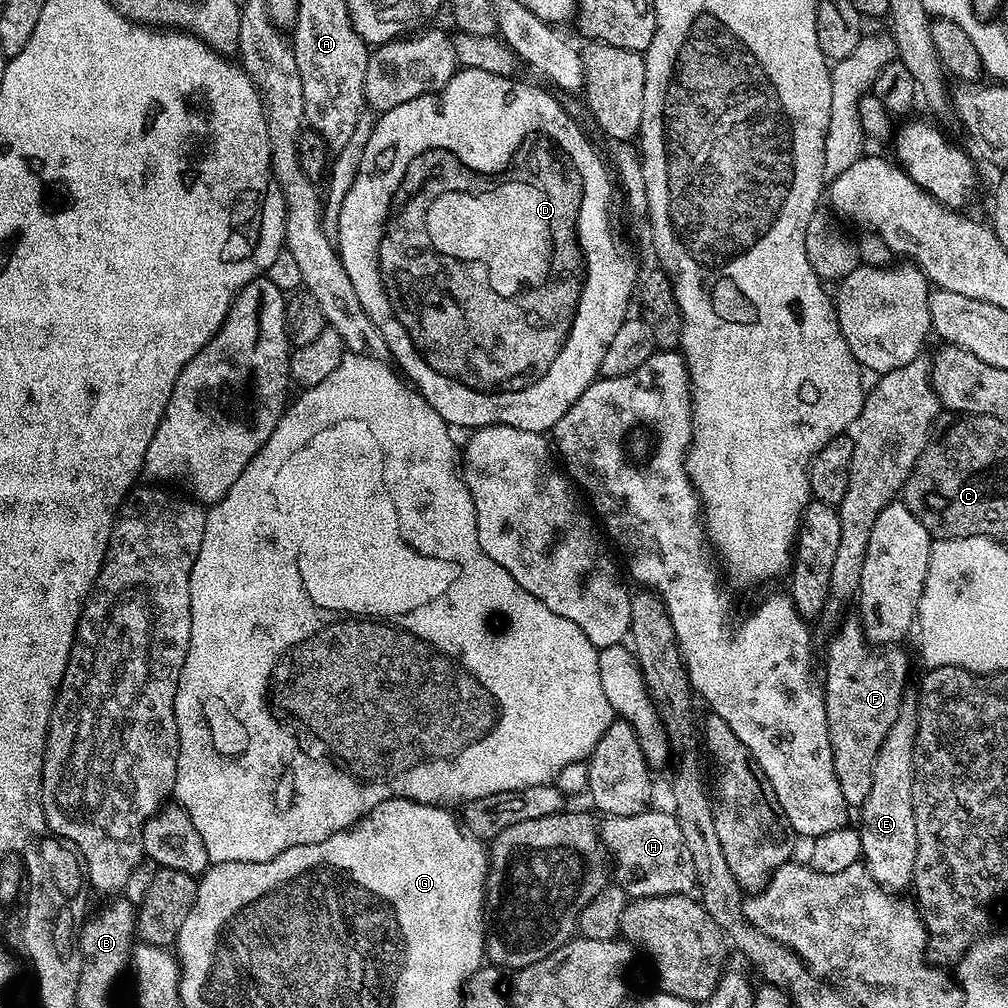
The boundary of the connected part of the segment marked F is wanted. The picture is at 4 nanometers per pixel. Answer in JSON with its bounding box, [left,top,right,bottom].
[822,618,908,806]

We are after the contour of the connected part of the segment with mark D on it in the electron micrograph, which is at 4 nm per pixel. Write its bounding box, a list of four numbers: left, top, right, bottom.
[334,67,638,434]

